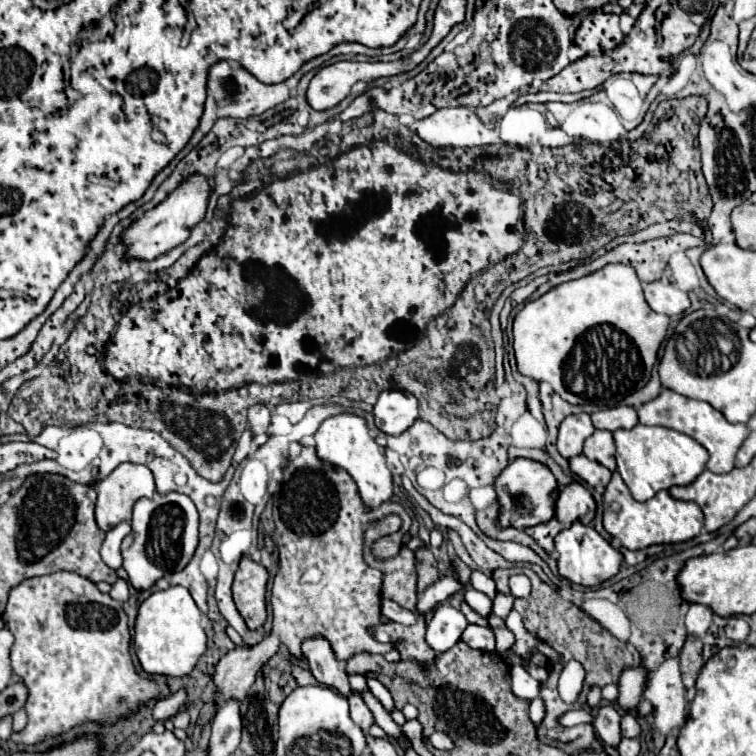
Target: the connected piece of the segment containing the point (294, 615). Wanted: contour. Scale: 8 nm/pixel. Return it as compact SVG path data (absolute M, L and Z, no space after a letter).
M303 446L301 454L299 454L297 458L293 458L293 460L285 466L285 470L283 470L283 484L281 484L281 492L277 494L277 498L275 498L275 508L273 508L273 522L275 522L273 542L275 542L275 544L277 544L277 548L279 548L279 570L277 570L277 574L275 574L273 592L271 592L271 594L273 594L273 596L271 596L271 606L273 606L273 628L271 628L269 636L265 636L265 638L263 638L261 642L257 642L255 646L249 646L249 648L241 648L241 646L237 646L237 648L229 650L229 652L227 652L227 654L219 660L213 680L215 680L215 686L217 686L219 694L221 694L221 700L225 700L225 698L241 698L241 700L243 700L243 698L247 696L249 688L253 686L257 672L263 668L263 664L265 664L265 662L267 662L267 660L269 660L275 652L279 652L279 646L281 646L281 644L285 644L285 646L287 646L287 650L289 650L293 656L301 658L301 642L303 642L305 638L313 636L313 634L321 634L321 636L329 638L329 642L331 642L331 646L333 646L333 652L337 654L337 660L341 660L341 662L347 662L353 654L359 654L359 652L375 652L375 654L383 654L383 644L381 644L381 642L377 642L377 640L373 640L373 638L371 638L371 634L367 632L367 628L369 628L369 626L373 626L373 624L381 622L379 602L381 602L381 582L383 582L383 574L381 574L379 570L371 570L369 566L365 566L363 556L361 556L361 548L363 548L363 530L369 526L369 522L379 520L379 518L383 518L385 514L391 514L391 512L397 512L397 514L403 518L403 522L409 522L409 526L411 526L411 518L409 518L409 514L407 514L407 512L405 512L405 508L403 508L401 504L397 504L397 502L383 502L379 508L367 510L367 508L365 508L365 504L363 504L363 500L361 500L361 496L359 496L359 490L357 490L355 480L353 480L353 478L351 478L345 470L335 468L333 464L329 464L329 462L321 460L321 458L317 456L317 452L315 452L315 448L313 448L313 446Z

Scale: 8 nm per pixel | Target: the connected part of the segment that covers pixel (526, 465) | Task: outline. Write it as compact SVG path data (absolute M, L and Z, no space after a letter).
M517 458L513 460L497 478L495 482L497 496L501 502L501 516L499 524L501 526L515 526L515 528L529 528L535 524L549 522L555 516L555 502L559 496L557 480L551 474L551 470L535 460L527 458Z

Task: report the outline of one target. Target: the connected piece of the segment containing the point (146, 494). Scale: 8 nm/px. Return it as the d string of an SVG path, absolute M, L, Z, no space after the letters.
M125 462L121 466L117 466L107 478L103 478L97 484L97 506L95 506L95 518L97 518L97 526L101 530L111 530L115 528L119 522L123 520L131 520L131 510L133 504L139 498L153 498L155 494L155 480L153 480L153 472L143 466L143 464L133 464L133 462Z

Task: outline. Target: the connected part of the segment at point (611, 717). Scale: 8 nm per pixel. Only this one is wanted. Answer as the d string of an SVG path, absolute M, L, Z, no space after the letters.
M613 706L601 708L593 726L605 746L611 746L611 748L619 746L619 742L623 738L621 736L621 714Z

